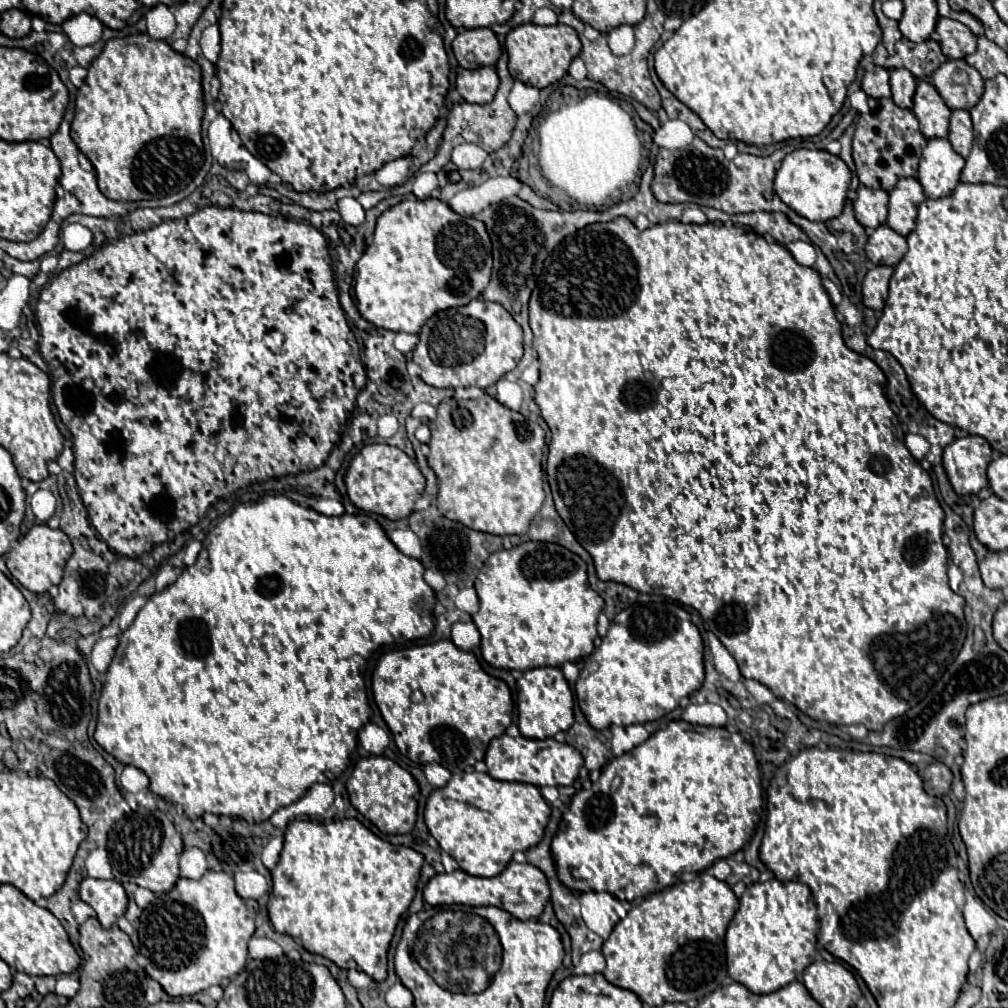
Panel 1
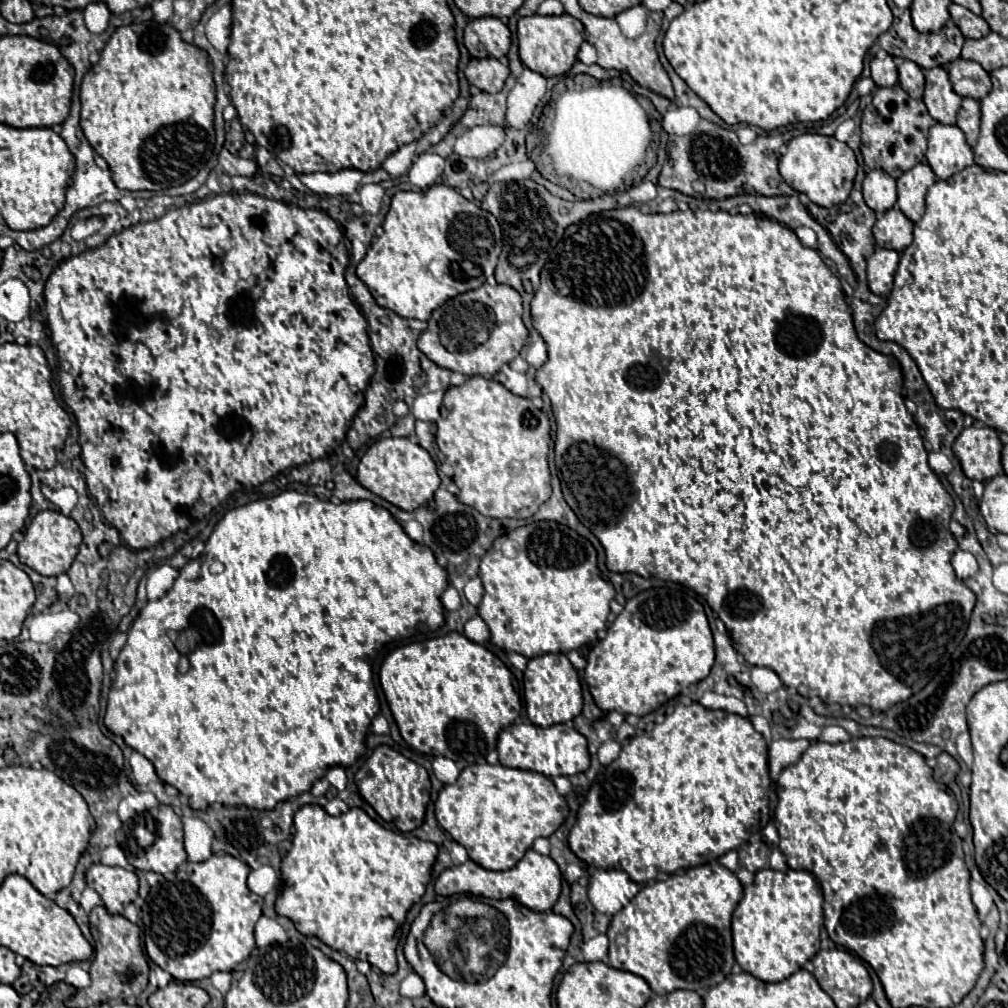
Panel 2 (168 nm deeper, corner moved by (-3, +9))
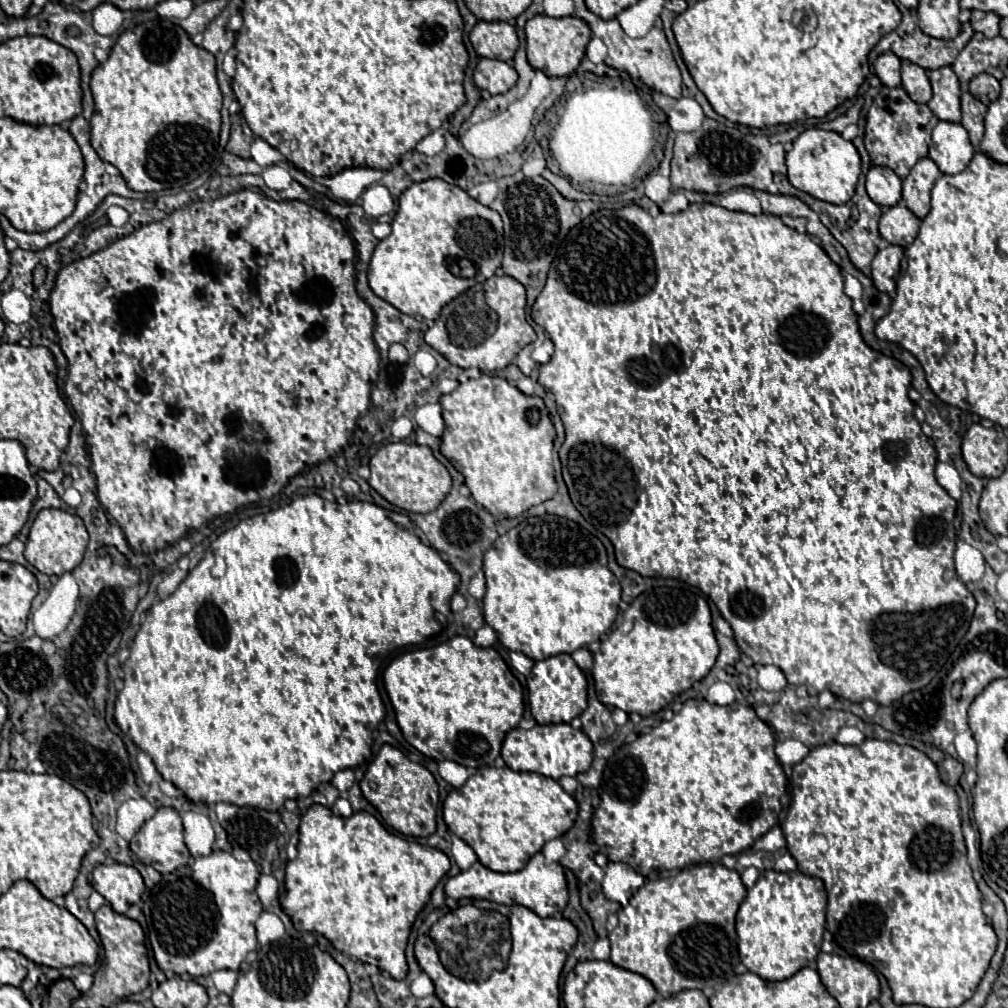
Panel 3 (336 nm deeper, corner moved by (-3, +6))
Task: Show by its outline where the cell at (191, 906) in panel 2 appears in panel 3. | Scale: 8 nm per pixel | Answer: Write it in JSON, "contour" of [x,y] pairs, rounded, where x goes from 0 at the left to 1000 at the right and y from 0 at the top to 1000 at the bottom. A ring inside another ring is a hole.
{"contour":[[[210,845],[202,851],[192,851],[190,857],[179,861],[177,865],[163,867],[159,877],[149,883],[149,893],[145,893],[145,917],[147,917],[147,933],[153,944],[155,956],[163,964],[173,964],[177,968],[188,966],[206,968],[214,962],[236,962],[238,956],[246,950],[248,944],[254,942],[254,923],[252,915],[260,907],[260,895],[254,889],[254,873],[258,865],[256,859],[246,853],[240,855],[232,851],[228,845]]]}

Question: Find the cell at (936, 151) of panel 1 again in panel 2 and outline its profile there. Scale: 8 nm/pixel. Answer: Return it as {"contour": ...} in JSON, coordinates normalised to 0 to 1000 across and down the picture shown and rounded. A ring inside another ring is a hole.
{"contour":[[[929,122],[923,128],[919,158],[931,178],[942,178],[966,162],[964,148],[956,138],[954,128],[950,128],[950,124],[935,122]]]}

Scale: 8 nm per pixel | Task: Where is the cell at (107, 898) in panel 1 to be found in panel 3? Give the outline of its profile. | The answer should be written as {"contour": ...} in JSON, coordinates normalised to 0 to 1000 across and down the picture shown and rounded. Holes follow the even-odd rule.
{"contour":[[[99,857],[91,865],[91,881],[99,885],[113,905],[125,907],[131,897],[139,895],[143,875],[133,859],[125,857]]]}

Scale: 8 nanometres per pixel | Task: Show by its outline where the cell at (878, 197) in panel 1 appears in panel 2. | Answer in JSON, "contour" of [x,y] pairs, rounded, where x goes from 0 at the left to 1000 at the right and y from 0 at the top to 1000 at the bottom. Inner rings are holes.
{"contour":[[[865,168],[857,176],[855,191],[863,207],[867,207],[869,211],[877,211],[889,201],[889,178],[885,178],[875,168]]]}

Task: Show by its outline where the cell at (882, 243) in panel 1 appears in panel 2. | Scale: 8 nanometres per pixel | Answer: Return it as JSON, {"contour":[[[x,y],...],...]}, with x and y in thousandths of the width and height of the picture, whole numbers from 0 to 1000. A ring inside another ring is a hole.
{"contour":[[[885,205],[871,213],[871,219],[867,223],[867,235],[873,245],[887,247],[893,251],[903,243],[905,227],[907,221],[899,217],[899,213],[891,205]]]}

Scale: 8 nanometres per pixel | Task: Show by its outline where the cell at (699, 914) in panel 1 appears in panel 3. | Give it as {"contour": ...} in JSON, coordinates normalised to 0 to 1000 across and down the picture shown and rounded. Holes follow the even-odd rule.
{"contour":[[[712,855],[685,859],[671,865],[669,869],[645,873],[625,891],[622,899],[613,903],[611,923],[603,927],[607,938],[605,952],[619,962],[643,970],[659,990],[683,980],[696,982],[718,978],[728,972],[728,960],[734,956],[728,911],[738,889],[740,881],[734,873],[734,867],[730,863],[718,861]]]}

